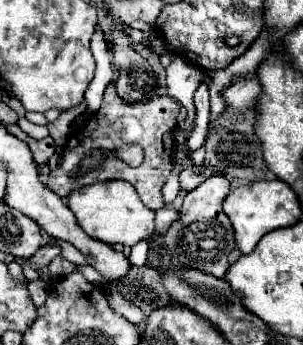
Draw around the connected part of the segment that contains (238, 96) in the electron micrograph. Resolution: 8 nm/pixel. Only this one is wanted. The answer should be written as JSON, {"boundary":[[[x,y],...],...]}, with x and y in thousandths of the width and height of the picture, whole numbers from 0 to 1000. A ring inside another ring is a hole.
{"boundary":[[[832,214],[832,220],[792,226],[772,243],[759,243],[739,261],[739,290],[746,290],[746,301],[752,301],[759,319],[792,325],[805,313],[832,313],[851,272],[858,272],[851,226],[845,226],[845,214]]]}

